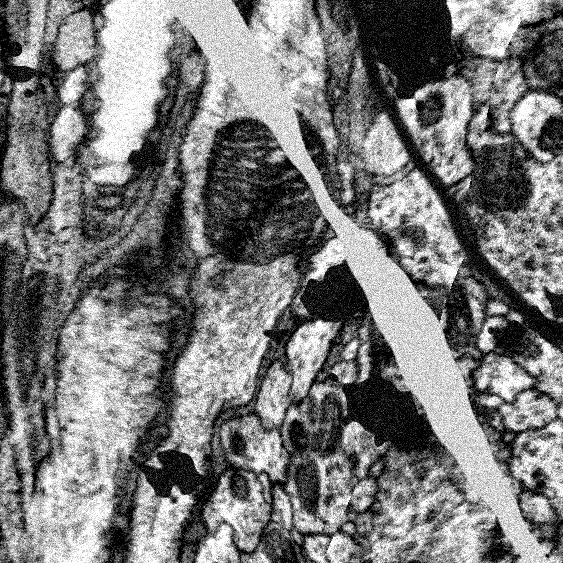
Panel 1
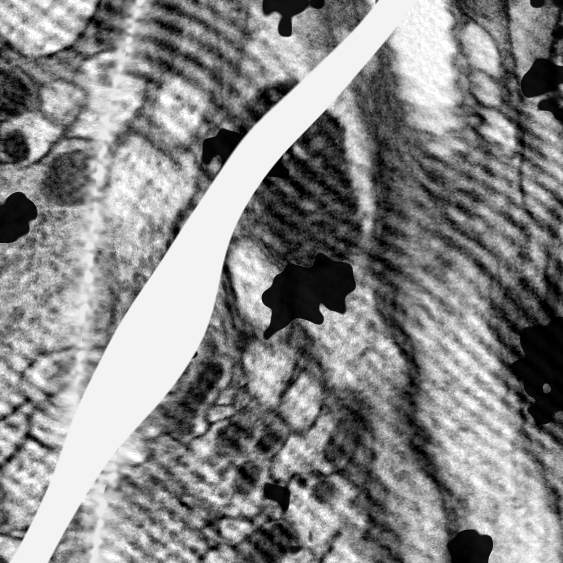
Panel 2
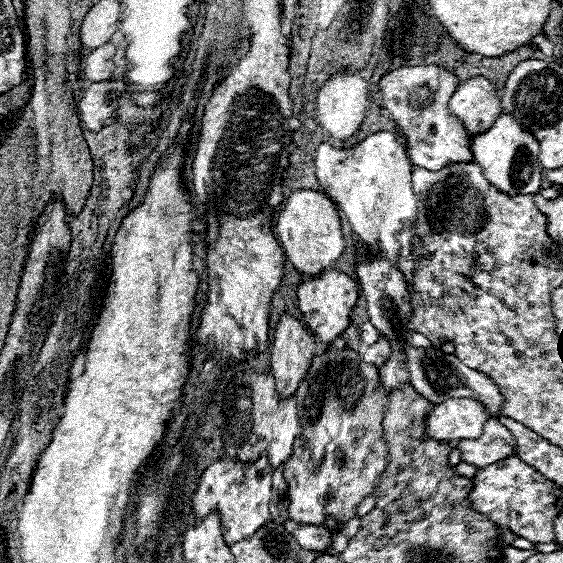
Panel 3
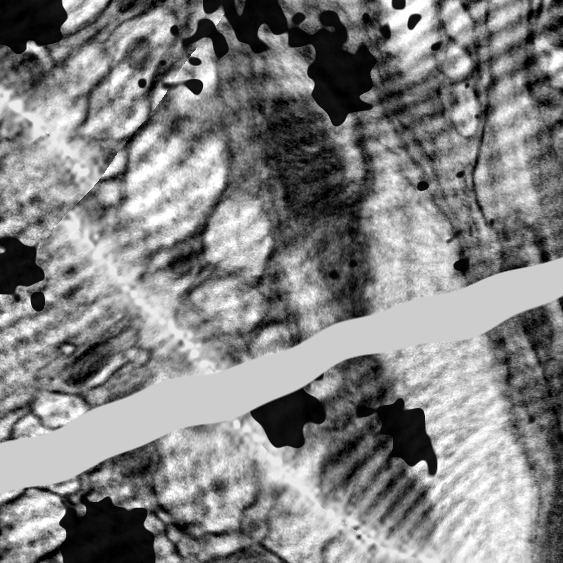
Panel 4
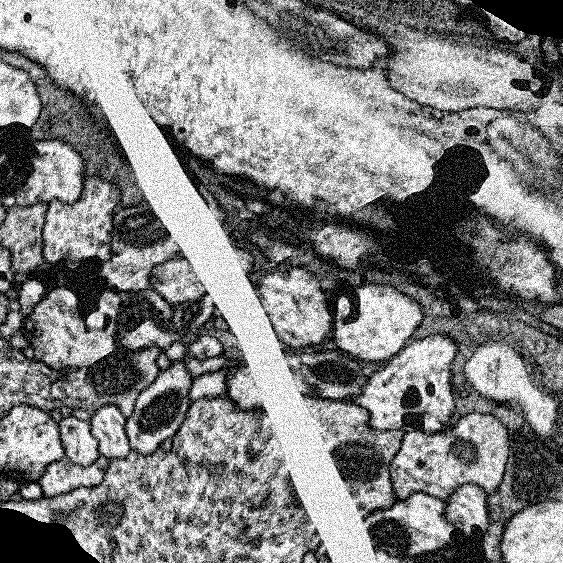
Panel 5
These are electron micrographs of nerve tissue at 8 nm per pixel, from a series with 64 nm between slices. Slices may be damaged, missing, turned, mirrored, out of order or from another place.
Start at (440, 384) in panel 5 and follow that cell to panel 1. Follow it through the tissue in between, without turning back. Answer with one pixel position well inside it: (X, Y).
(425, 211)

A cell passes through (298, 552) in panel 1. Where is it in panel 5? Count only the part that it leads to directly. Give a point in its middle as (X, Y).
(21, 230)

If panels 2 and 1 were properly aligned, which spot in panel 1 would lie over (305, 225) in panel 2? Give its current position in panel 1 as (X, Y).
(265, 221)

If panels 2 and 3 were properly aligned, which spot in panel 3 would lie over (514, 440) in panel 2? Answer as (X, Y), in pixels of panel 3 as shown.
(74, 421)

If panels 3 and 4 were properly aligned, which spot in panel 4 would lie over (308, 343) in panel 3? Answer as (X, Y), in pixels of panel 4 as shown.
(250, 349)

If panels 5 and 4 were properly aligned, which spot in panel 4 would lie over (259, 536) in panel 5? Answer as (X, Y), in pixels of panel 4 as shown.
(41, 202)

